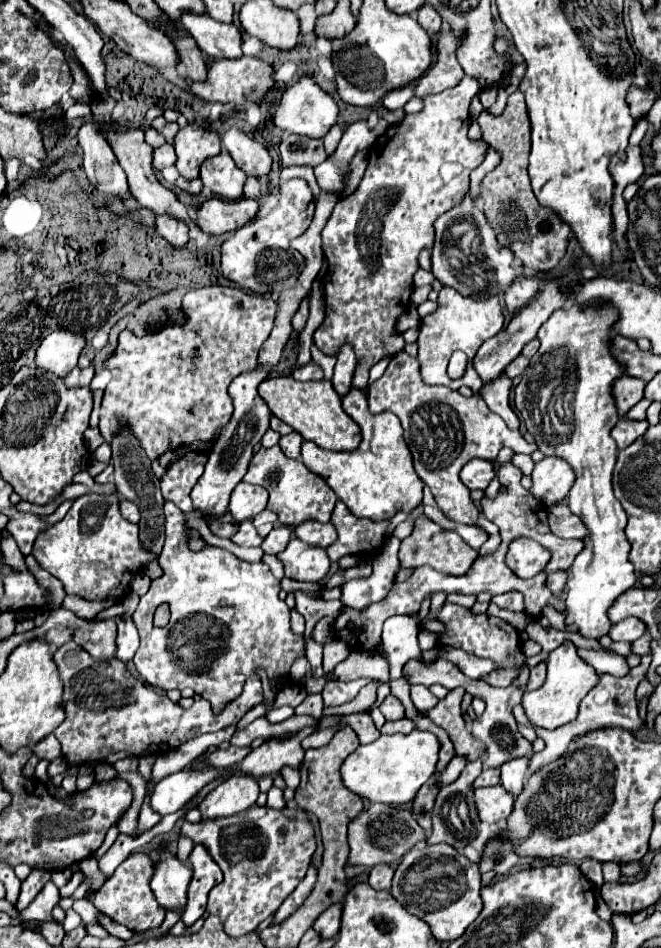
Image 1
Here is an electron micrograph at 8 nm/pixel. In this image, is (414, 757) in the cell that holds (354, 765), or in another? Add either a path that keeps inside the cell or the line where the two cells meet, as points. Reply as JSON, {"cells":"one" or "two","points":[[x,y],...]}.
{"cells":"one","points":[[384,766]]}

